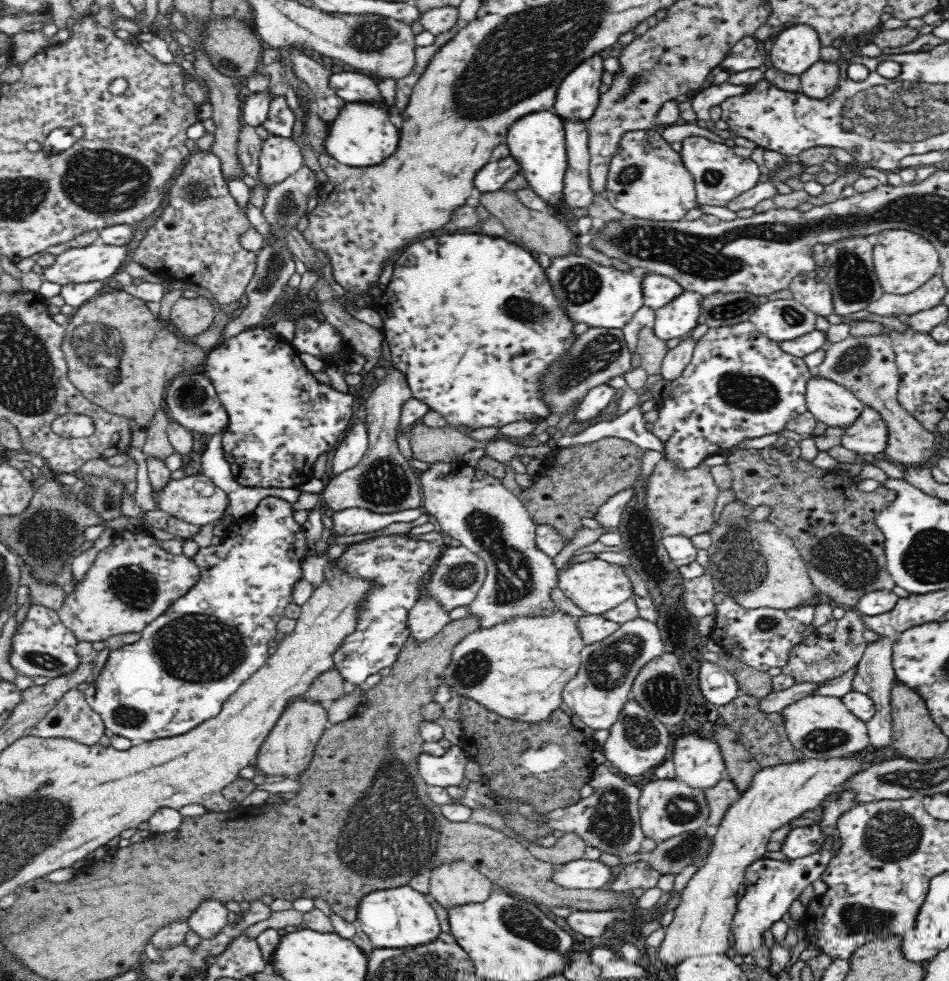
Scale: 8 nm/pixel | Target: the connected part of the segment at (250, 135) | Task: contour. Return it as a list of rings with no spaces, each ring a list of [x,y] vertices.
[[[241,120],[241,129],[237,146],[240,164],[245,170],[245,174],[253,178],[256,184],[264,189],[266,197],[268,197],[269,193],[277,188],[279,182],[264,183],[264,181],[260,179],[260,171],[258,170],[260,170],[259,158],[262,141],[260,136],[254,131],[254,127]]]

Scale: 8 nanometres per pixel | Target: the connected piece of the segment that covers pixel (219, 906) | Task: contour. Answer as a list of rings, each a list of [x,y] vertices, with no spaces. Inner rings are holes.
[[[206,898],[188,918],[189,928],[201,938],[212,938],[228,923],[228,912],[220,899]]]

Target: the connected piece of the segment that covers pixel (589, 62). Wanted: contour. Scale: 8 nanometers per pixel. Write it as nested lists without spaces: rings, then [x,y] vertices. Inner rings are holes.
[[[605,54],[582,60],[574,70],[562,79],[552,110],[563,119],[587,121],[596,110],[600,93],[603,60]]]

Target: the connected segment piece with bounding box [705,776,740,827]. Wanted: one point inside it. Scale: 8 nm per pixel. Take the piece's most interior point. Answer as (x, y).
(720, 796)

